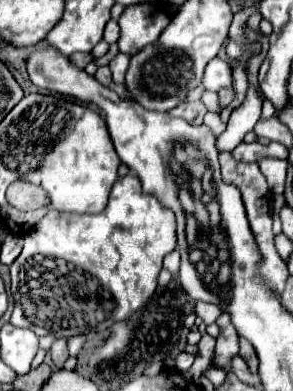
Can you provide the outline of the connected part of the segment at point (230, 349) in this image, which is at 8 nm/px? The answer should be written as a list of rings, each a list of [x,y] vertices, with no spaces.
[[[224,310],[218,316],[216,324],[220,326],[220,336],[218,336],[218,342],[216,342],[216,348],[214,348],[212,366],[218,366],[218,368],[228,372],[230,364],[232,364],[232,358],[238,354],[238,334],[232,328],[228,312],[224,312]]]

